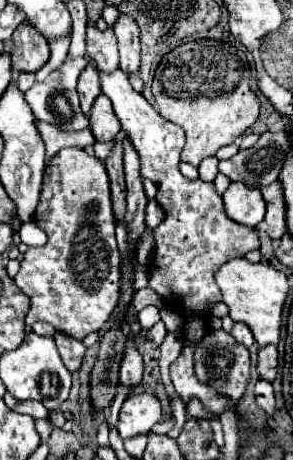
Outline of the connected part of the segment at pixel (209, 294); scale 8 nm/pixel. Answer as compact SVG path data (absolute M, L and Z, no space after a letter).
M124 71L100 75L100 79L102 93L112 101L122 129L128 133L134 149L140 155L140 175L158 185L156 201L166 213L162 223L152 229L156 241L156 271L150 273L148 287L154 289L164 303L168 303L166 307L174 309L184 319L208 319L210 309L222 301L220 289L216 289L214 281L216 271L230 259L244 257L248 251L260 249L258 231L226 217L222 197L216 193L214 183L200 179L190 181L178 171L184 131L176 123L166 121L140 93L136 93Z

